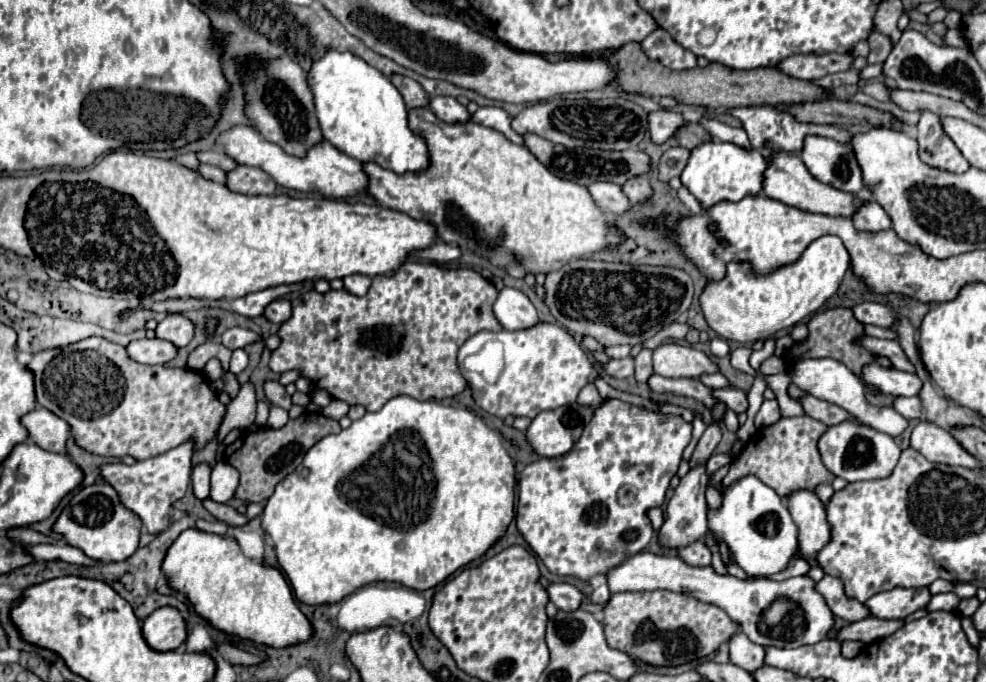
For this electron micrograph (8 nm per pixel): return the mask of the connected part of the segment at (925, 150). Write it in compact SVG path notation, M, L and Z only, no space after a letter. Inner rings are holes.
M924 111L918 123L918 153L926 165L932 165L950 173L964 173L970 165L954 145L954 141L942 131L940 117Z

